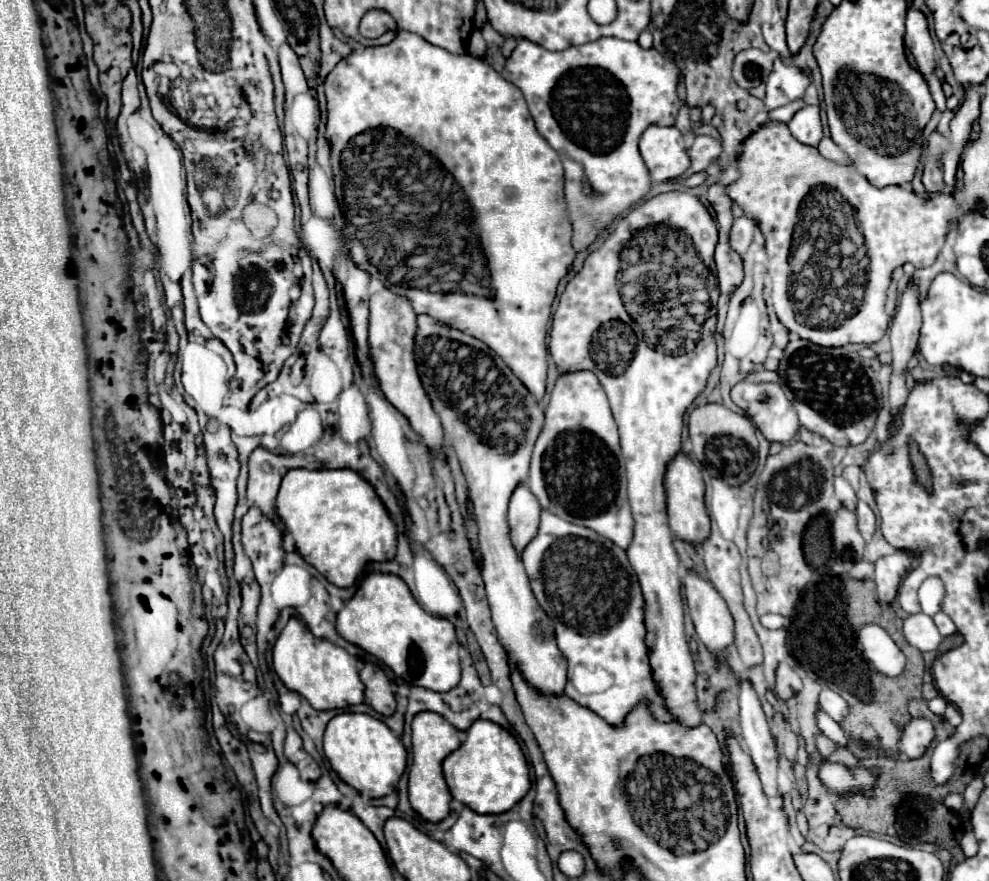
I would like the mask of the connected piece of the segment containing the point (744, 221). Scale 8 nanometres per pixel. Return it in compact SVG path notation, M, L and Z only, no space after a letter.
M746 215L734 219L732 223L732 231L730 231L730 245L736 253L744 255L746 249L752 243L752 235L754 235L754 221L748 219Z

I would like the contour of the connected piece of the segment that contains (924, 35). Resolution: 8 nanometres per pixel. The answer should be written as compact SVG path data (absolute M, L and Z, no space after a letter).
M910 9L908 15L906 15L904 45L912 53L912 57L916 61L916 69L926 79L926 83L930 87L930 93L934 97L936 109L946 111L946 97L942 93L938 61L934 57L934 45L932 45L932 37L930 37L930 31L928 31L928 21L916 9Z

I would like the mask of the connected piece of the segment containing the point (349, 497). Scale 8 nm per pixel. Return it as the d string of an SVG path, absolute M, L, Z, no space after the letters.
M292 469L282 479L276 507L296 541L296 551L336 587L354 585L368 561L388 561L396 555L396 523L376 489L356 471Z

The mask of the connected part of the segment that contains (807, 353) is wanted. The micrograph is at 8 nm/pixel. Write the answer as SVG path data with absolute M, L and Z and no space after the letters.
M808 341L788 343L778 367L780 385L798 413L800 425L838 447L864 443L884 405L882 389L868 359L848 347L816 347Z

